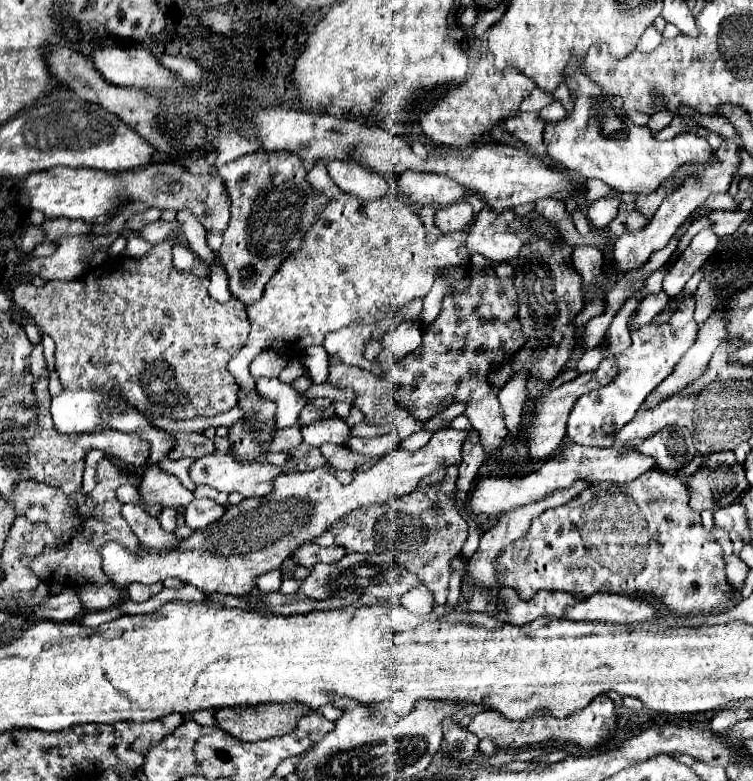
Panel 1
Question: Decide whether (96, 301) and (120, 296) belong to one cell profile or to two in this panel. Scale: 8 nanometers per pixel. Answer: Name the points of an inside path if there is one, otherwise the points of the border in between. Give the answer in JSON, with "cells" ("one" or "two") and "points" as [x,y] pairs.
{"cells":"one","points":[[109,305]]}

